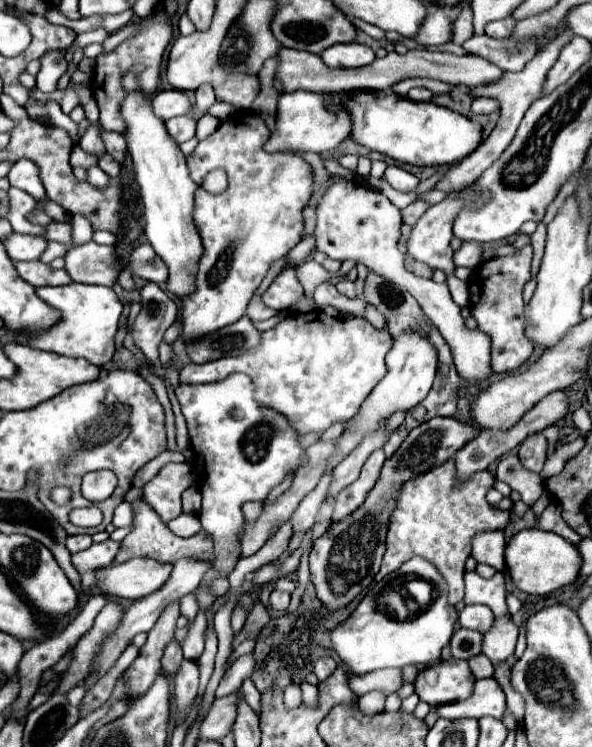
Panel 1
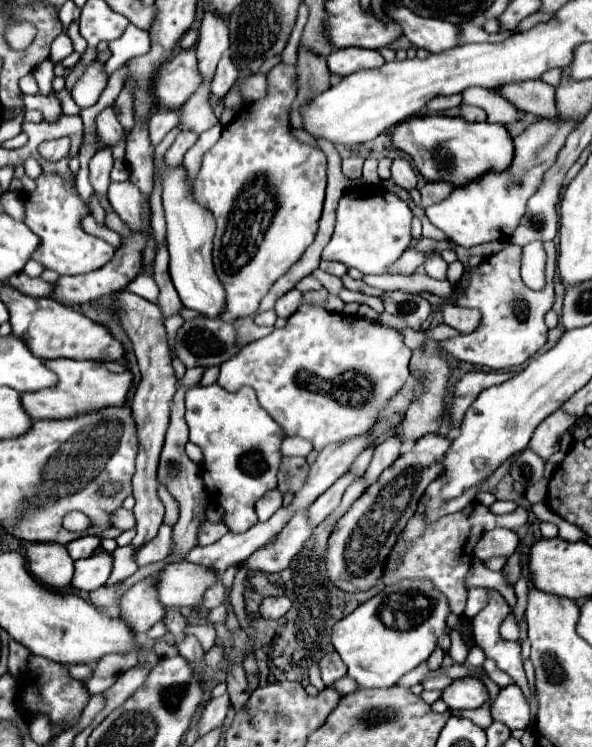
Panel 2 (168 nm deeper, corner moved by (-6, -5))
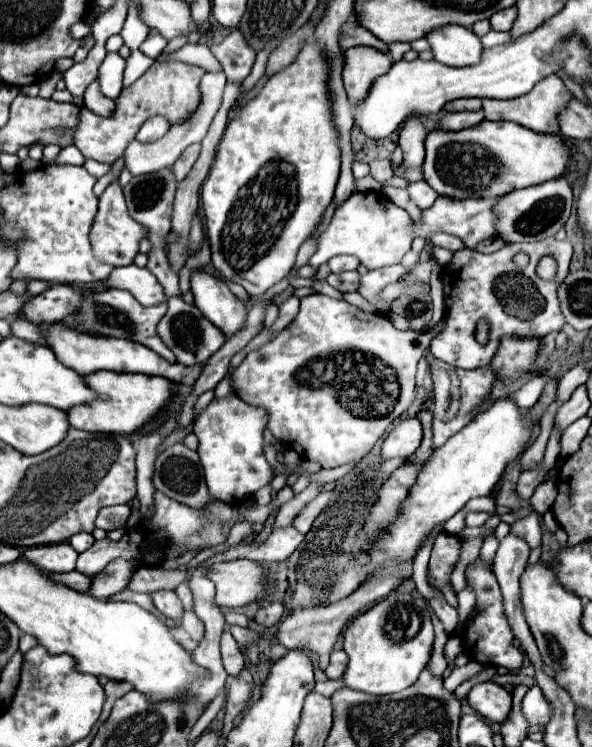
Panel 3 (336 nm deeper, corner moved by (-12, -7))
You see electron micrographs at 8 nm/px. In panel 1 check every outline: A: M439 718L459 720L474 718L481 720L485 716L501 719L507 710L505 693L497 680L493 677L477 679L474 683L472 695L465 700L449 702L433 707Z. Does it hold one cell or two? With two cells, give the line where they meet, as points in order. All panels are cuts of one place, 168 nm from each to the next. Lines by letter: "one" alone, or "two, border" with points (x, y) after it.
A: one

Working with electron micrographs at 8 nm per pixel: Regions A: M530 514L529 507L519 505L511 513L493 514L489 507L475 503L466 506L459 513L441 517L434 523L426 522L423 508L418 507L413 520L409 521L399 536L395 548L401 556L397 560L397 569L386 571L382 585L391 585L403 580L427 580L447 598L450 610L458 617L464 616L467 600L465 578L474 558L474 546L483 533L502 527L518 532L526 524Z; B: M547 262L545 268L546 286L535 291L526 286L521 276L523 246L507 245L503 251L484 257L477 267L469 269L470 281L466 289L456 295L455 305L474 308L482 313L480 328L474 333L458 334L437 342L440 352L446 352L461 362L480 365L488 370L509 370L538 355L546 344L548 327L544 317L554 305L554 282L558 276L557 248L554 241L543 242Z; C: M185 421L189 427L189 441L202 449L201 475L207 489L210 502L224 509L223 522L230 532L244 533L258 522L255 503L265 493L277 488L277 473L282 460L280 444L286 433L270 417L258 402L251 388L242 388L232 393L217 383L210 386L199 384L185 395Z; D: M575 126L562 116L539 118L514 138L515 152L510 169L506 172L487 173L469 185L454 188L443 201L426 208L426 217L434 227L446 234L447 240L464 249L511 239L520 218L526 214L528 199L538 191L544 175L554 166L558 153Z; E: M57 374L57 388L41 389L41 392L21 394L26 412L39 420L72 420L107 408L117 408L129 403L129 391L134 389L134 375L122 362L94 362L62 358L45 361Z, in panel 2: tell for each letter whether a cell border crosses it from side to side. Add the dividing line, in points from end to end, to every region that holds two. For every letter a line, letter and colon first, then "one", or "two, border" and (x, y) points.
A: one
B: one
C: one
D: one
E: one

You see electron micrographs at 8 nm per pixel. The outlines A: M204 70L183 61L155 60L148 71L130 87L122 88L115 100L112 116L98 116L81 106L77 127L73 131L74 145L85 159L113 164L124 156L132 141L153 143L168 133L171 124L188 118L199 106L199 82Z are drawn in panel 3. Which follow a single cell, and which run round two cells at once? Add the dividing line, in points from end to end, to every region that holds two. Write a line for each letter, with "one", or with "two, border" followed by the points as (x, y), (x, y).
A: two, border (171, 123), (161, 115), (154, 115), (139, 127), (134, 135), (135, 139)

